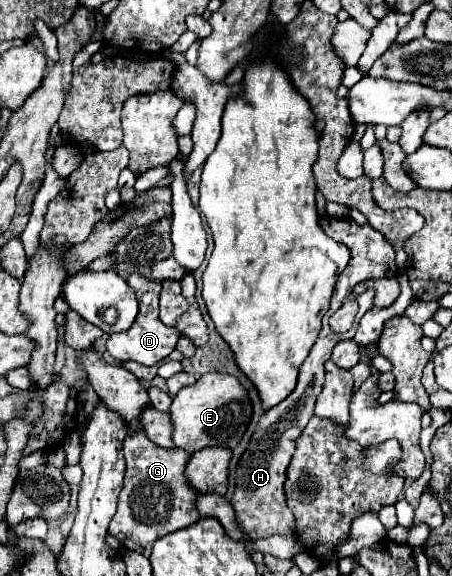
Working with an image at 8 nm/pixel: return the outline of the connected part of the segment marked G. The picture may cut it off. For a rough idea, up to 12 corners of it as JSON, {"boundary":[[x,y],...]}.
{"boundary":[[143,432],[126,473],[109,534],[133,552],[195,524],[199,492],[185,450]]}

